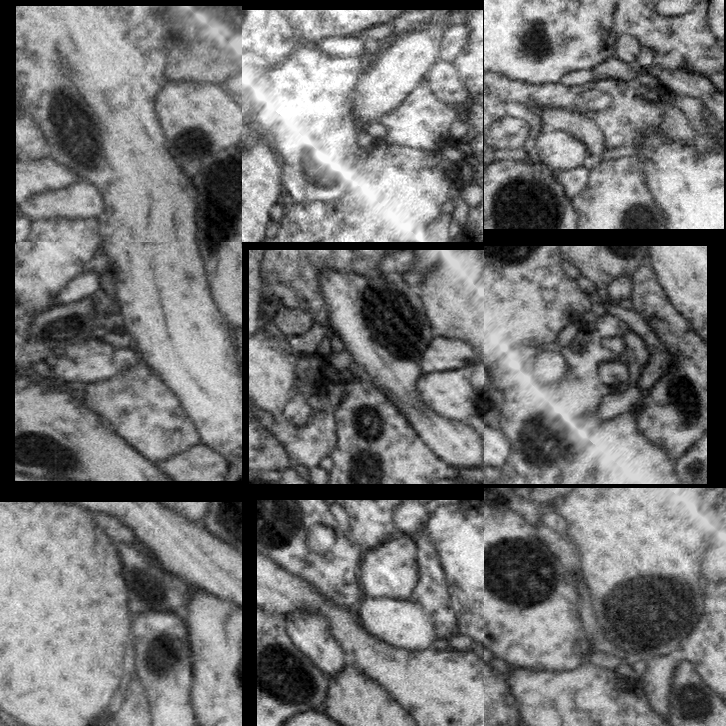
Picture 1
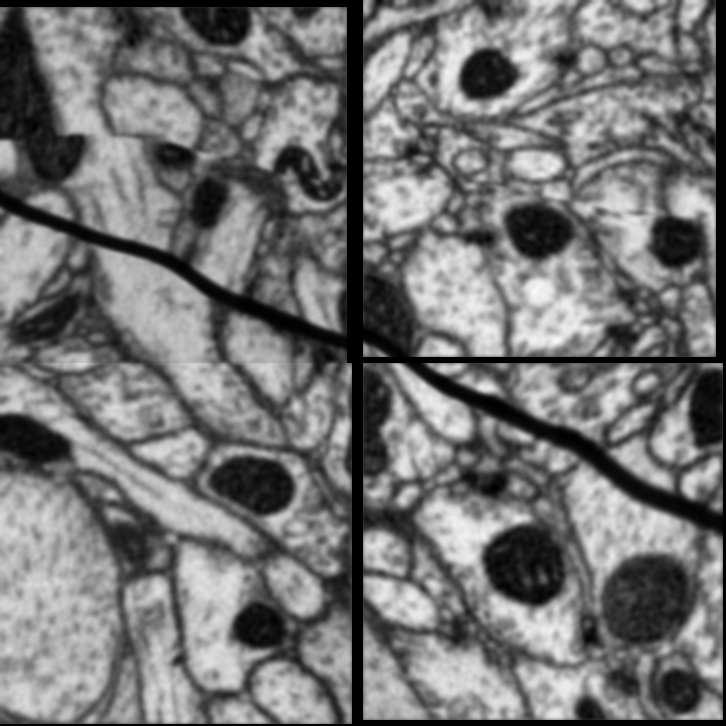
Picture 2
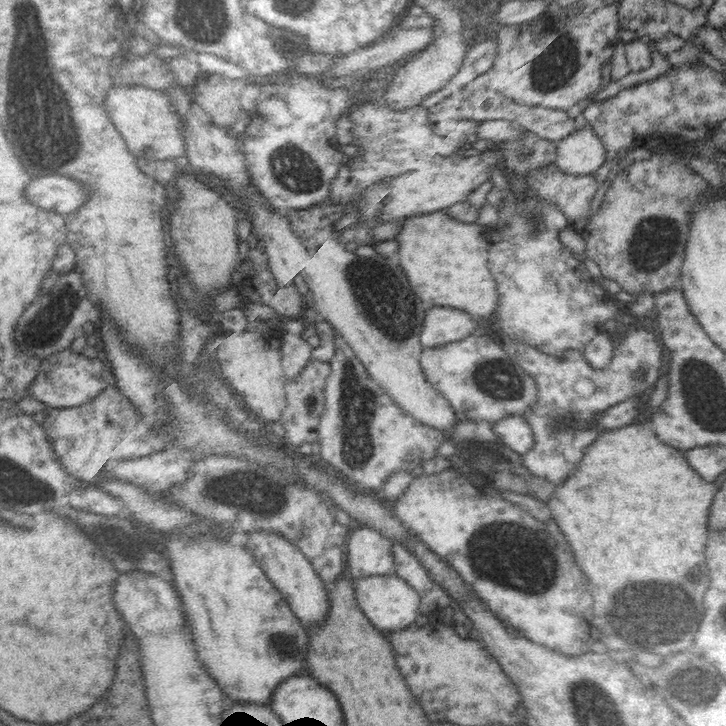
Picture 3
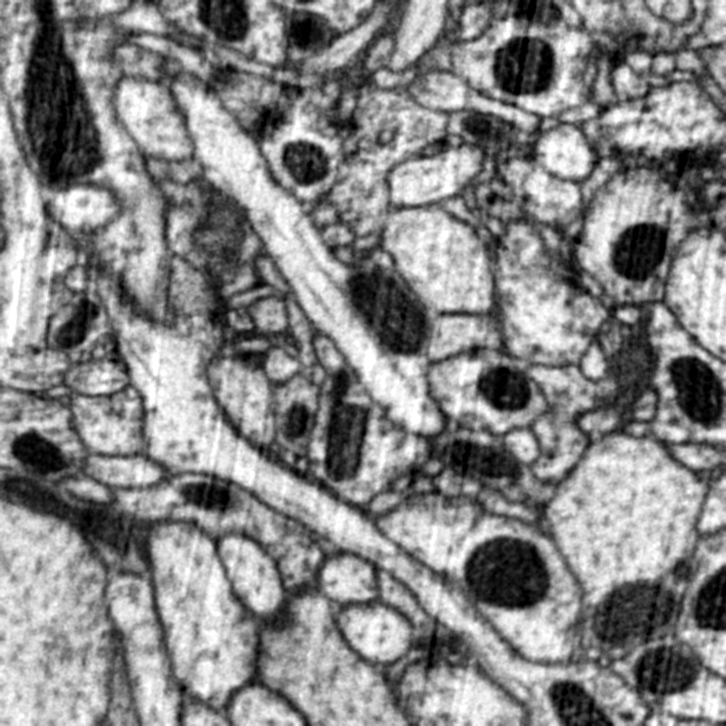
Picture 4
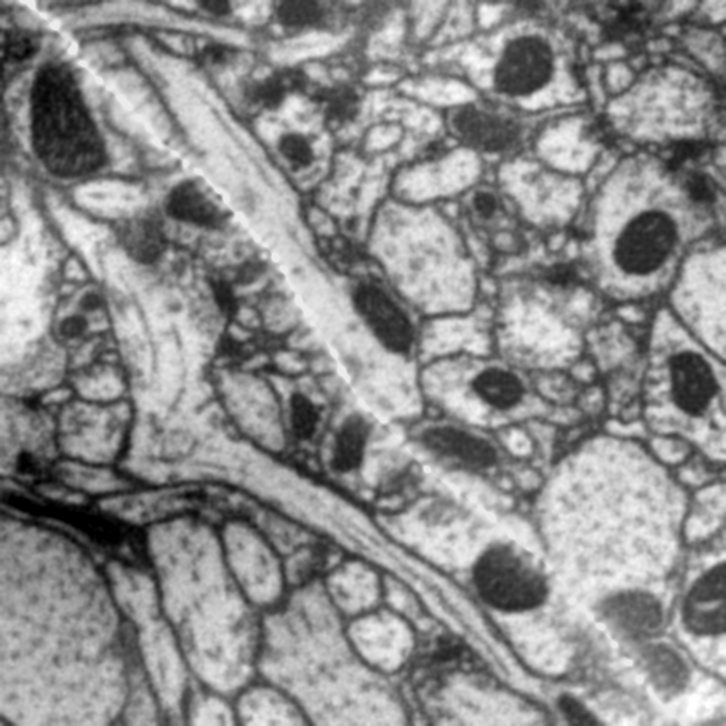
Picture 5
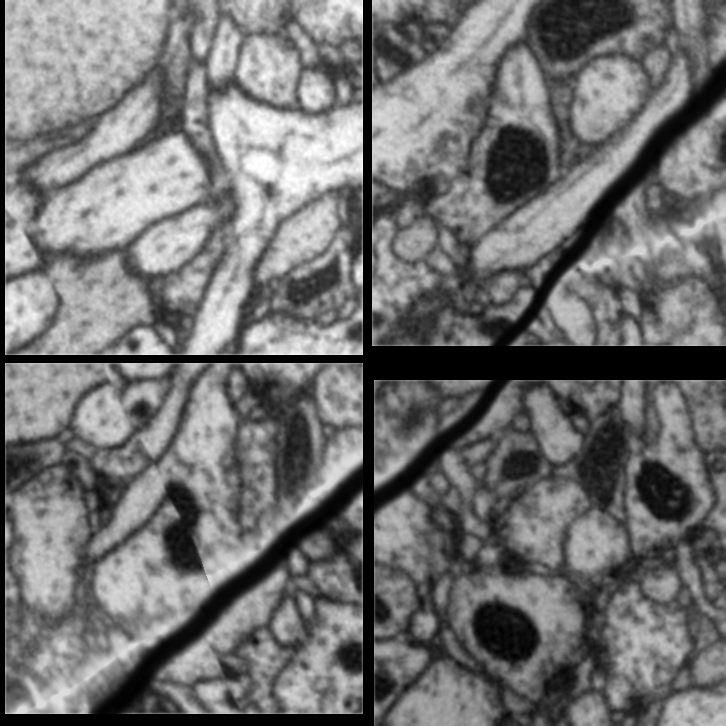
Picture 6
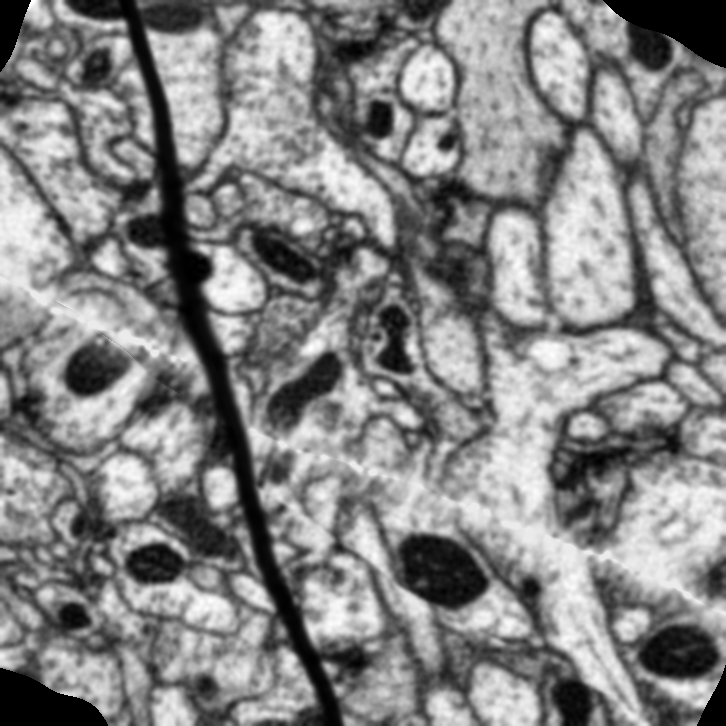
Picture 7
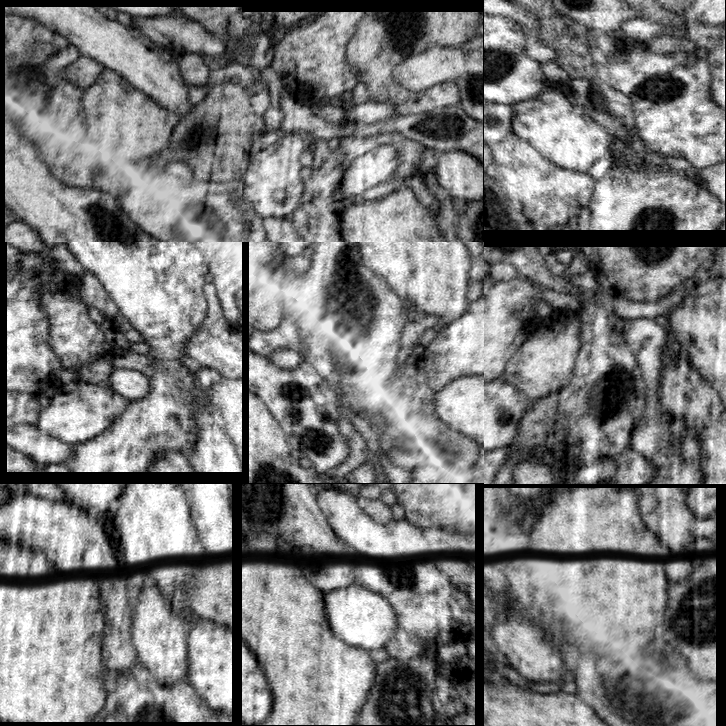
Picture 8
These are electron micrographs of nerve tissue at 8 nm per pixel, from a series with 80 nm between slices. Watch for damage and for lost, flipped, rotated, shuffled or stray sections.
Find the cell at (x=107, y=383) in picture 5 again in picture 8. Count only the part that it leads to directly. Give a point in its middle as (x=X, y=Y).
(x=131, y=384)

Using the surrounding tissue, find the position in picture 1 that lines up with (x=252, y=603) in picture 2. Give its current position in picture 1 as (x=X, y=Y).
(x=272, y=650)

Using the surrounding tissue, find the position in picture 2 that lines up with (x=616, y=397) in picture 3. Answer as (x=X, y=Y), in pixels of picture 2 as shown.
(x=613, y=414)

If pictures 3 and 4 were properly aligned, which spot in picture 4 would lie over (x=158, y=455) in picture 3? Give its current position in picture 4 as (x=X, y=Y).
(x=157, y=456)

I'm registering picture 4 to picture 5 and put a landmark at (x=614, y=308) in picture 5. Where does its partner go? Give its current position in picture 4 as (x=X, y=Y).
(x=613, y=315)

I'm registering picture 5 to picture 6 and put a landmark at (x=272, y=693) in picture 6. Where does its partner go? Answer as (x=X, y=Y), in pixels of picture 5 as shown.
(x=723, y=470)

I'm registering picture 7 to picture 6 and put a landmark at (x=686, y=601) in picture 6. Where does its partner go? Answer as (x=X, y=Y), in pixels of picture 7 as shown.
(x=41, y=545)

